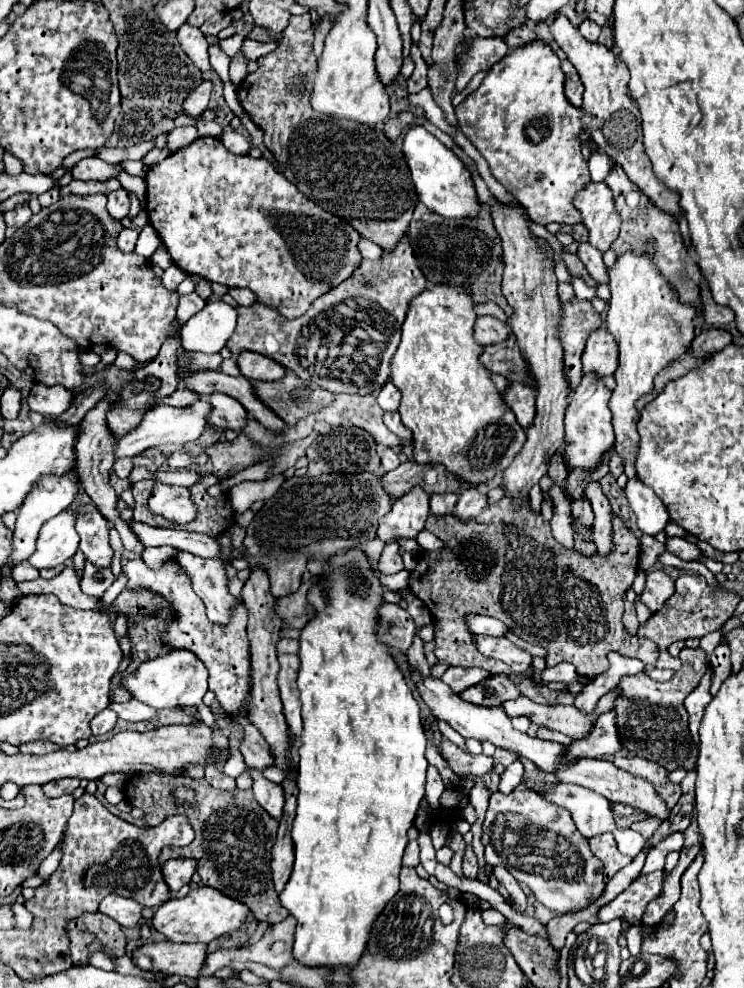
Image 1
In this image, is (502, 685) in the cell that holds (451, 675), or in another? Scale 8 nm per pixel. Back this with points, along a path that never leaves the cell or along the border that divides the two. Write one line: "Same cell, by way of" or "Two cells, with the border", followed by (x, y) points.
Two cells, with the border (459, 693), (464, 692), (464, 690), (471, 689), (472, 686), (480, 685), (480, 682), (487, 681), (487, 679), (491, 678), (493, 675)

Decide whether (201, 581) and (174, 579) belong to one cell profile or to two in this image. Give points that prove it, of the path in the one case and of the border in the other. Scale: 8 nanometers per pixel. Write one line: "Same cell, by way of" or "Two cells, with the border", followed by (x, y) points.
Two cells, with the border (174, 559), (179, 562), (179, 567), (188, 575), (192, 590), (204, 601), (206, 614), (211, 620)

